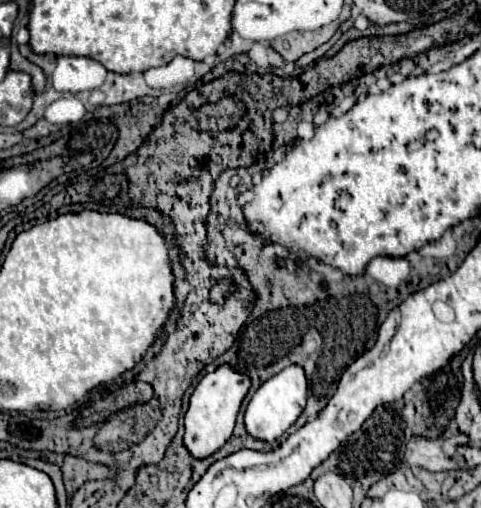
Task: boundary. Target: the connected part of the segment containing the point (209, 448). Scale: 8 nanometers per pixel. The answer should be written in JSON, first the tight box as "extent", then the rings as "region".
{"extent":[184,364,250,460],"region":[[[228,364],[206,374],[198,382],[194,394],[190,396],[190,406],[184,414],[184,446],[192,458],[202,460],[210,454],[216,454],[228,442],[248,388],[250,378],[244,376],[242,372],[232,370]]]}

